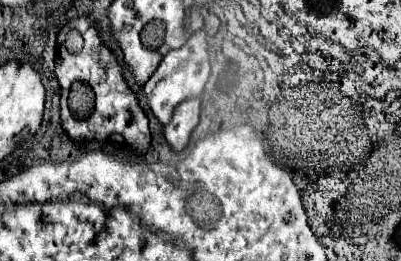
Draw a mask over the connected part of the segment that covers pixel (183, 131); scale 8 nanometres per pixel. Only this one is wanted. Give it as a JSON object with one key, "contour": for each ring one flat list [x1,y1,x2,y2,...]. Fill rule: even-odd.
{"contour":[[190,99,180,103,180,109,174,111,172,121,168,127,164,127,164,137,172,151,182,151,188,141,192,129,198,125,198,115,200,115,200,99]]}

